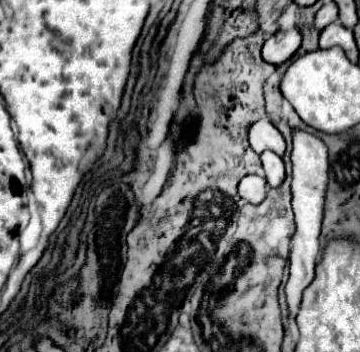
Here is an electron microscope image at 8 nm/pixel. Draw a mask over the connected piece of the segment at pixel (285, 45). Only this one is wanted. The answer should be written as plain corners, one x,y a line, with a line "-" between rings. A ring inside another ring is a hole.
289,29
289,31
277,31
275,35
271,35
265,45
263,45
263,59
267,63
273,65
281,65
283,61
287,61
301,45
301,35
297,29

